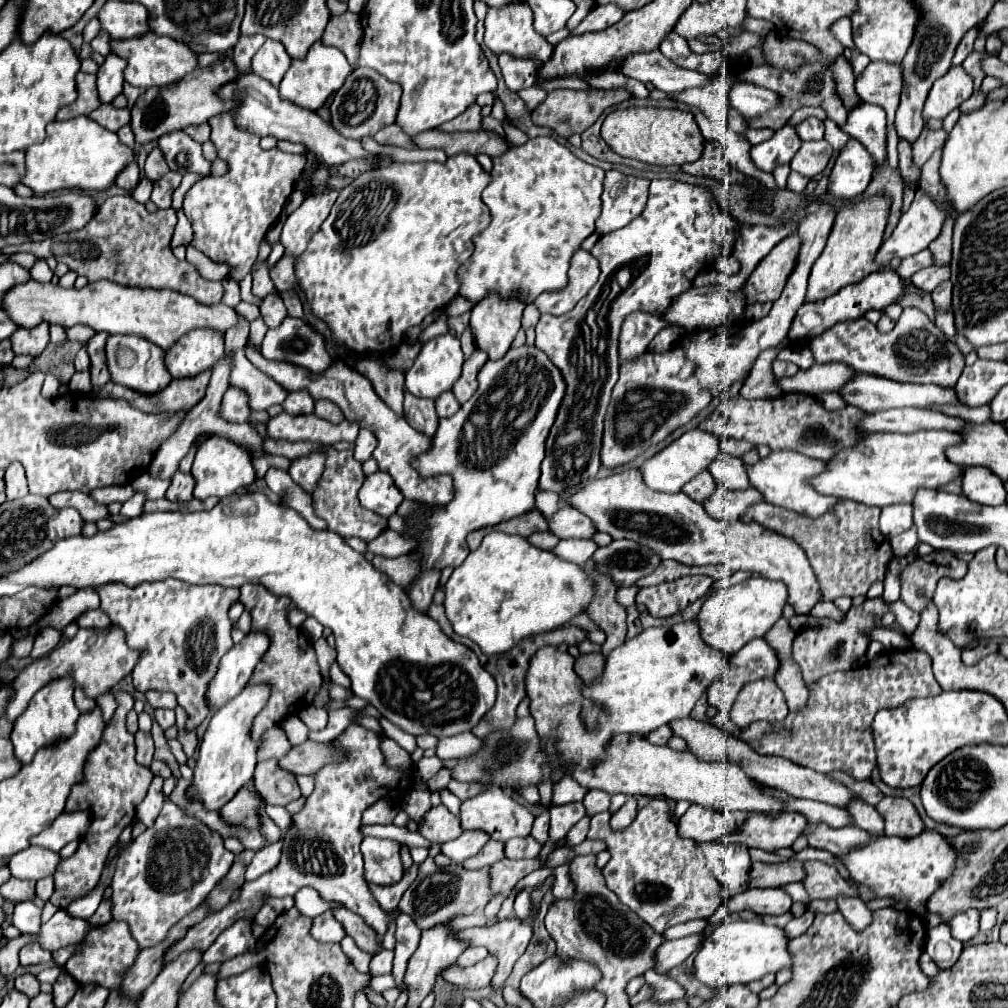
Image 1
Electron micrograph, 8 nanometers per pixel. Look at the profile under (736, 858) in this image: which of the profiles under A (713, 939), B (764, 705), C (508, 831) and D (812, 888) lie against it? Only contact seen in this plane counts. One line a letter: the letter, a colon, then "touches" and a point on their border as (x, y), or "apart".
A: apart
B: apart
C: apart
D: apart

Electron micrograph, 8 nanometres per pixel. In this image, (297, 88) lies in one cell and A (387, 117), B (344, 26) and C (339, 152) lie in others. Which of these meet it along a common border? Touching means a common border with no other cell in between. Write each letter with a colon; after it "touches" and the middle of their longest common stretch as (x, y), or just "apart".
A: touches (344, 81)
B: touches (340, 51)
C: touches (294, 102)

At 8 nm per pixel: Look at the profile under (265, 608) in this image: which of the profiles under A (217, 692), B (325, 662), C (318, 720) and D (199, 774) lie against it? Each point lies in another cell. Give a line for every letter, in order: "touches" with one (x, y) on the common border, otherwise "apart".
A: touches (262, 654)
B: touches (316, 659)
C: touches (304, 708)
D: touches (260, 710)

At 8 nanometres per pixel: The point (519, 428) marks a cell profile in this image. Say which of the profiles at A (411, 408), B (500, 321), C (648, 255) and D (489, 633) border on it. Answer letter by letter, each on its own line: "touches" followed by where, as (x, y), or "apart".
A: touches (436, 428)
B: touches (501, 357)
C: touches (557, 409)
D: touches (464, 560)

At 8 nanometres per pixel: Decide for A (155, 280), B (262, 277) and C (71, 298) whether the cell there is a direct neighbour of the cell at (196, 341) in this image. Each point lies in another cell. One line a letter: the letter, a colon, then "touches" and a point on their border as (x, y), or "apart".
A: apart
B: apart
C: touches (195, 329)

